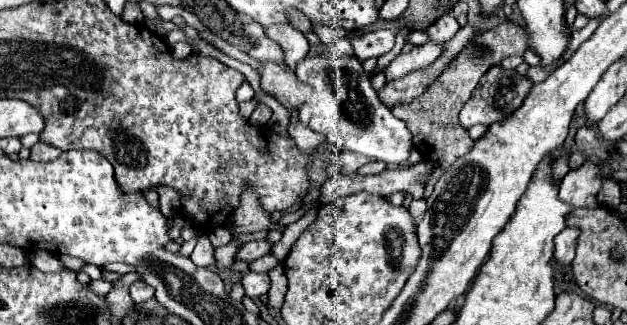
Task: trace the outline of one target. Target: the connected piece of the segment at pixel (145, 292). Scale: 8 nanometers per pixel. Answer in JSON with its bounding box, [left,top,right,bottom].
[130,280,154,304]

